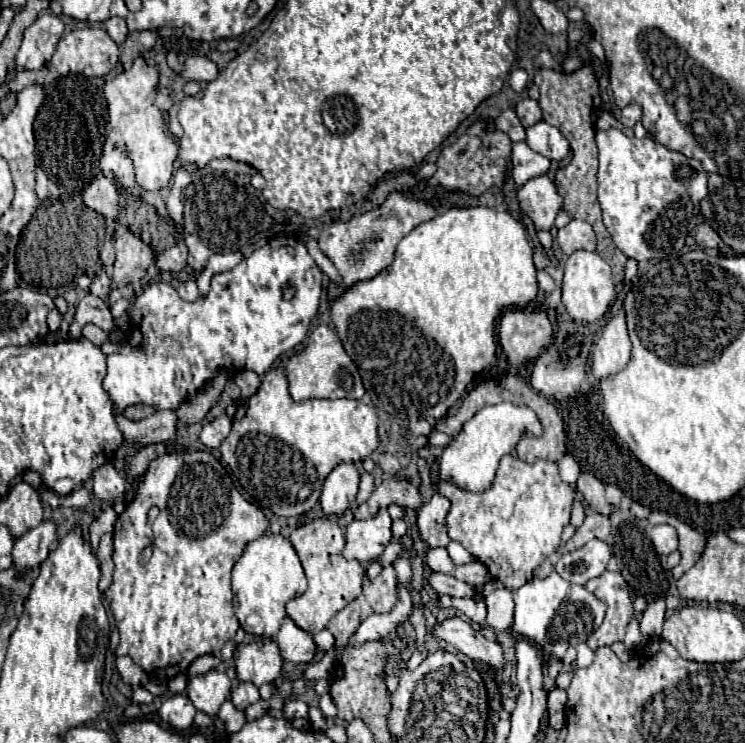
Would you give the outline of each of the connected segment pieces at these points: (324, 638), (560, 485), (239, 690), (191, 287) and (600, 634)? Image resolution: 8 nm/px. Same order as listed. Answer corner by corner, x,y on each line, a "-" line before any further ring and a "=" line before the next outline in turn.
328,629
316,633
314,635
314,641
316,641
316,645
318,645
320,651
330,651
334,647
334,635
=
506,455
500,461
494,485
484,493
466,493
464,489
458,489
452,483
442,481
440,493
450,499
452,509
446,517
448,523
448,535
452,541
458,541
466,551
470,551
478,561
482,561
490,575
500,579
508,589
518,589
526,581
532,579
532,571
548,557
552,555
560,545
560,535
564,525
570,523
572,503
576,501
578,493
574,487
564,483
558,475
558,465
552,461
536,461
526,463
514,455
=
240,683
234,691
232,691
232,703
238,707
238,709
246,709
248,705
260,701
260,695
258,695
258,687
254,683
=
184,281
178,285
178,295
184,301
196,301
198,299
198,289
196,289
196,281
=
604,571
602,575
590,579
586,583
586,589
590,589
600,601
606,601
608,605
604,623
588,637
588,647
598,649
622,641
626,625
634,613
628,595
628,583
624,581
624,577
620,573

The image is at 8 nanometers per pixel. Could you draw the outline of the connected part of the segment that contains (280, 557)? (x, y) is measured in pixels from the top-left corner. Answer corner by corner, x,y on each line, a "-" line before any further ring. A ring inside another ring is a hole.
264,535
252,541
232,569
232,591
242,629
260,637
276,637
286,617
286,603
306,591
306,575
290,541
282,535

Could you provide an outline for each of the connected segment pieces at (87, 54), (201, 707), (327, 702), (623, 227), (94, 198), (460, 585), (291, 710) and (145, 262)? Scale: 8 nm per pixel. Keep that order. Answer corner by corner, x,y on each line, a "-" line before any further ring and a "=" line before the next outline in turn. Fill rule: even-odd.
76,29
60,39
50,65
60,73
104,77
118,63
118,45
104,29
=
210,669
208,673
196,675
188,681
188,697
198,711
214,717
230,695
230,685
232,683
224,671
=
328,692
320,697
319,708
326,717
334,718
337,715
336,706
=
608,129
608,131
596,131
596,143
598,143
598,151
600,151
600,167
598,167
598,201
602,207
602,215
604,215
604,225
608,229
608,233
612,235
612,241
616,243
616,247
626,255
632,257
636,261
648,261
648,259
666,259
666,257
674,257
682,247
684,247
684,239
688,237
688,233
696,227
696,203
700,207
700,201
706,197
708,193
708,173
702,169
698,159
690,159
682,153
670,151
662,145
658,145
654,139
644,137
644,139
630,139
626,137
620,129
=
96,177
84,191
84,203
90,209
103,215
103,212
107,212
107,207
114,207
112,212
120,212
120,193
118,193
118,187
114,183
114,179
108,179
108,177
=
432,573
428,583
438,591
438,593
444,593
444,595
450,595
450,597
468,597
468,599
474,599
478,597
476,589
464,581
458,581
454,577
446,577
442,573
=
290,699
286,701
284,705
284,713
286,717
292,721
292,719
306,719
308,717
308,705
300,699
=
122,229
116,235
112,287
121,289
132,281
138,283
144,277
152,263
154,249
138,239
130,229

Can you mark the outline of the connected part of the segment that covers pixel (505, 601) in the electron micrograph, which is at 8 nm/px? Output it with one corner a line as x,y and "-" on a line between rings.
496,589
490,597
486,597
488,605
488,625
494,631
508,629
514,621
514,601
508,589

